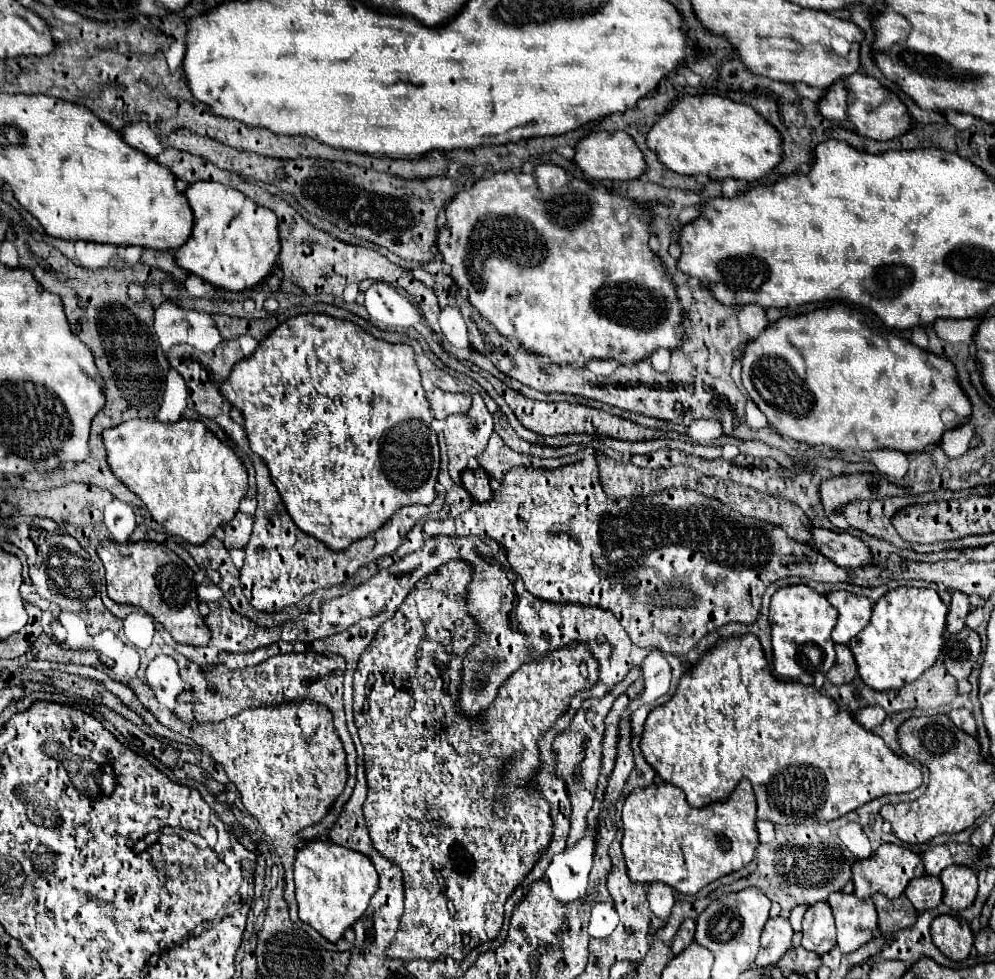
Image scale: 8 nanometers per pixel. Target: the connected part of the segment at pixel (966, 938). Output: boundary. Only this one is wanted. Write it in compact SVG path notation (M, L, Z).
M940 914L930 926L930 934L932 934L932 942L948 958L960 962L970 956L970 948L974 944L974 934L968 926L968 920Z

